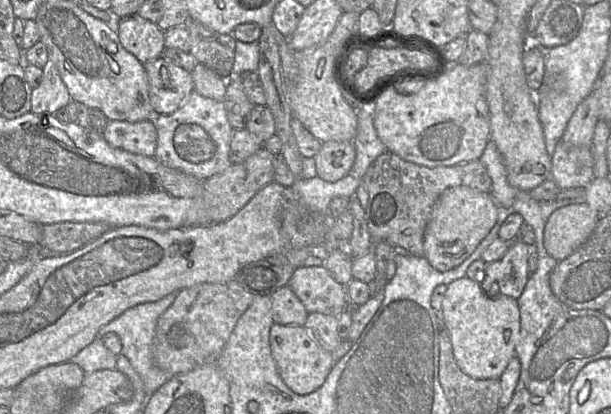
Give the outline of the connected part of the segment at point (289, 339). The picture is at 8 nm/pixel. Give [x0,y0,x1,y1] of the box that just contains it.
[270,322,353,395]

